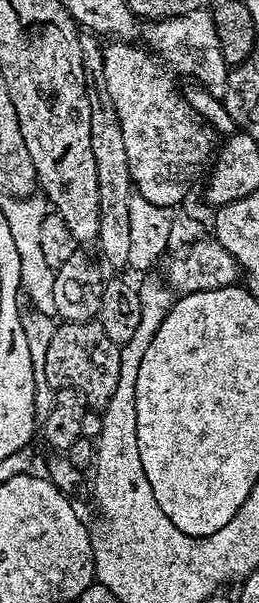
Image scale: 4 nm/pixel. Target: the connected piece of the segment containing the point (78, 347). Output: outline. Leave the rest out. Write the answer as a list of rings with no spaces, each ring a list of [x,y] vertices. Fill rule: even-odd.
[[[98,320],[63,321],[56,324],[53,340],[45,351],[45,379],[53,391],[78,389],[87,398],[88,406],[104,407],[113,391],[117,391],[117,378],[121,376],[120,348],[105,335],[105,327],[101,327]]]

